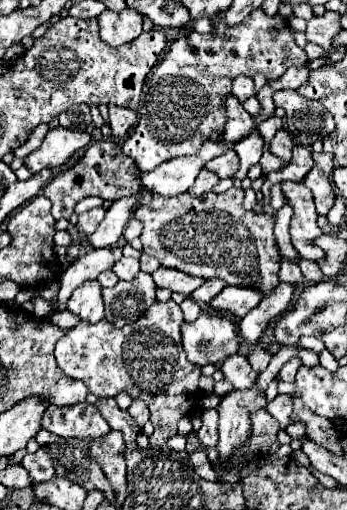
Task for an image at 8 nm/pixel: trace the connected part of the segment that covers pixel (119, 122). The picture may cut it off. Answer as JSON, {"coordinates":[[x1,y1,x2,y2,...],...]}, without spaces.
{"coordinates":[[108,105,110,111,110,129,114,137,124,137,128,129,136,123,136,113,132,109,122,109,116,105]]}

